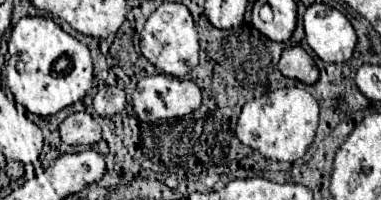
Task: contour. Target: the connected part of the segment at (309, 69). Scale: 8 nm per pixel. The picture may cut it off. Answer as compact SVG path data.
M289 47L283 51L279 61L279 71L301 83L315 83L319 79L319 69L311 55L307 55L301 47Z

